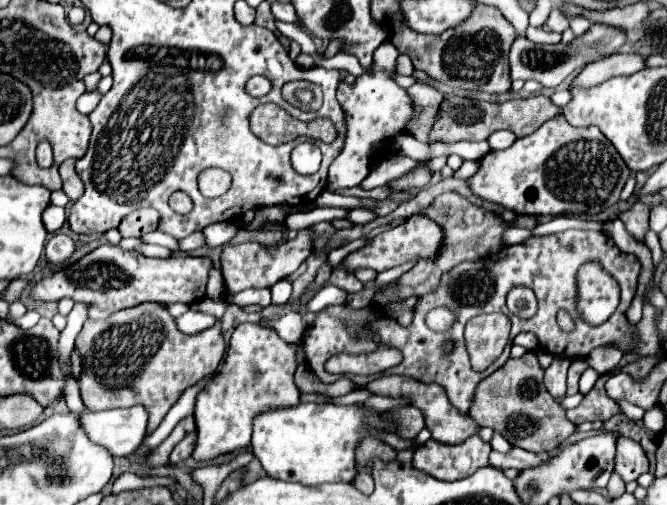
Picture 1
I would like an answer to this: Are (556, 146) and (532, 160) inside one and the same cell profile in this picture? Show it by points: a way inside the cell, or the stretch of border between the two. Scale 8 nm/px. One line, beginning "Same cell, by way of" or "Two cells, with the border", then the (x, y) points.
Same cell, by way of (544, 152)

